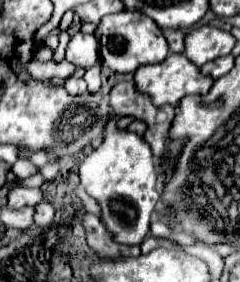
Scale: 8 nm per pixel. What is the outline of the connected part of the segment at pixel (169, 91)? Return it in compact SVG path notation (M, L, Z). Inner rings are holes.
M169 53L167 59L161 61L161 63L145 65L145 67L141 65L135 71L135 85L137 85L137 91L149 95L149 99L153 101L153 105L173 105L173 107L177 107L179 101L185 95L205 95L211 89L213 79L201 75L199 67L195 67L185 55Z

